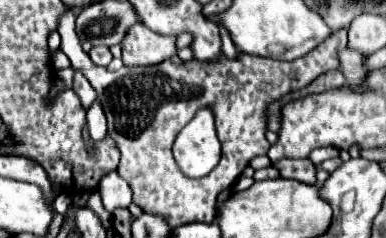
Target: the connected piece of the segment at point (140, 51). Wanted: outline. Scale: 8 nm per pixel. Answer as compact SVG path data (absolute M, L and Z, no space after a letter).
M135 24L125 34L123 42L123 64L125 66L149 66L159 64L175 56L175 36L161 36L145 28L143 24Z

